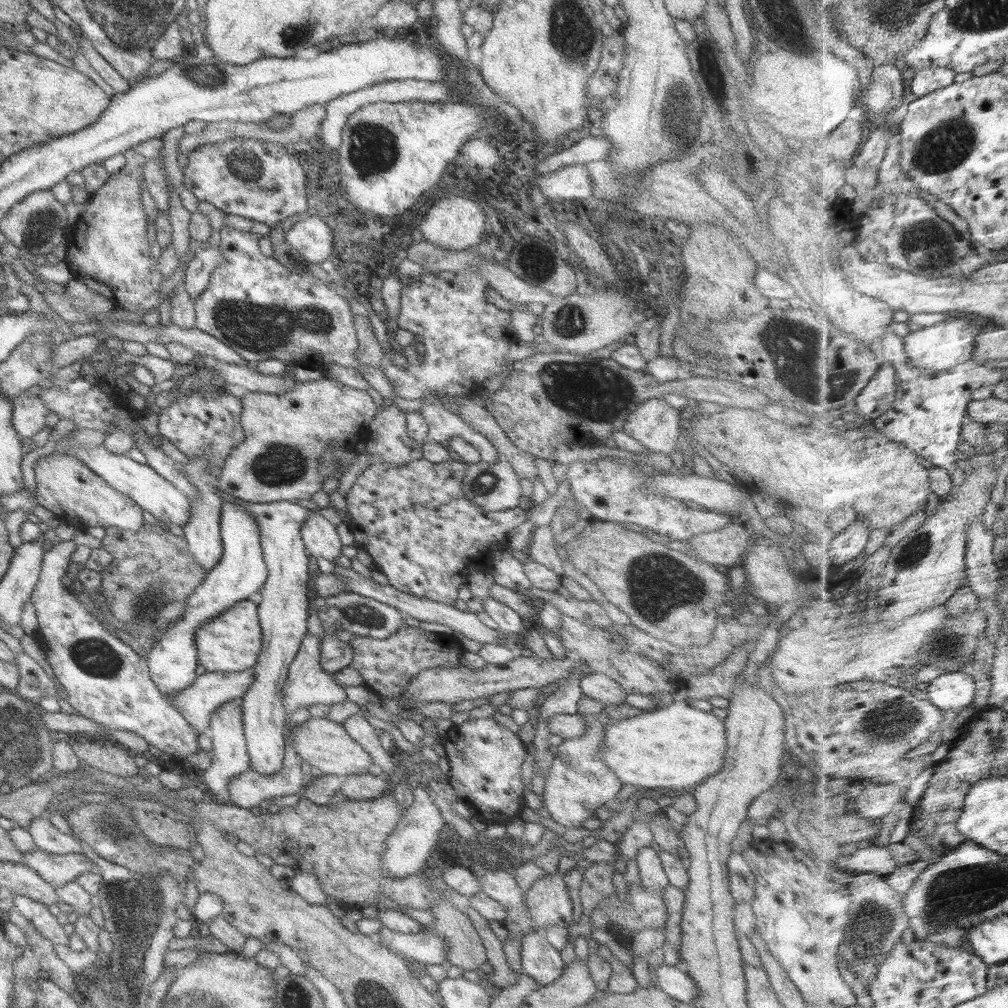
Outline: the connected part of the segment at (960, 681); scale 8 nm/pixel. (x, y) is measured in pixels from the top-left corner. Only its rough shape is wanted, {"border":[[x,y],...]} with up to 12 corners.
{"border":[[943,673],[922,692],[942,711],[976,699],[975,677]]}

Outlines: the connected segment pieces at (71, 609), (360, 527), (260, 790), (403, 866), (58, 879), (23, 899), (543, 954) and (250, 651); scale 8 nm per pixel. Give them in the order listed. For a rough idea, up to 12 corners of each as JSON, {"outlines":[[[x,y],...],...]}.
{"outlines":[[[42,554],[34,637],[79,716],[177,760],[200,750],[143,657]],[[467,466],[365,467],[344,500],[388,586],[453,606],[522,504],[481,511]],[[286,740],[282,765],[261,776],[249,768],[229,781],[231,804],[249,810],[297,794],[306,780]],[[422,784],[384,839],[386,877],[426,868],[446,824]],[[38,848],[21,862],[53,888],[96,866],[79,853]],[[11,894],[13,909],[52,945],[68,936],[44,904]],[[542,933],[520,940],[520,973],[538,987],[562,974],[559,952]],[[248,599],[194,632],[209,672],[251,669],[261,652]]]}

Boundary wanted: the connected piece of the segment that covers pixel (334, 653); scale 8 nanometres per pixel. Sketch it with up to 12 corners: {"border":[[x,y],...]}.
{"border":[[335,637],[319,639],[319,664],[327,674],[348,666],[351,647]]}

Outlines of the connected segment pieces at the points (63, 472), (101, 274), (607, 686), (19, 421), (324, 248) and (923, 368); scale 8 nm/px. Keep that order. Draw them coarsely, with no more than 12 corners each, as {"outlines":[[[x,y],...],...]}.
{"outlines":[[[71,456],[33,464],[58,522],[137,532],[142,509]],[[122,152],[70,226],[63,264],[114,309],[157,309],[140,199]],[[601,673],[585,674],[580,692],[598,706],[624,700],[618,682]],[[23,391],[10,403],[19,439],[31,439],[49,412],[38,396]],[[305,216],[285,231],[285,242],[305,262],[323,264],[332,230]],[[970,315],[904,338],[920,372],[949,371],[972,360],[978,326]]]}

